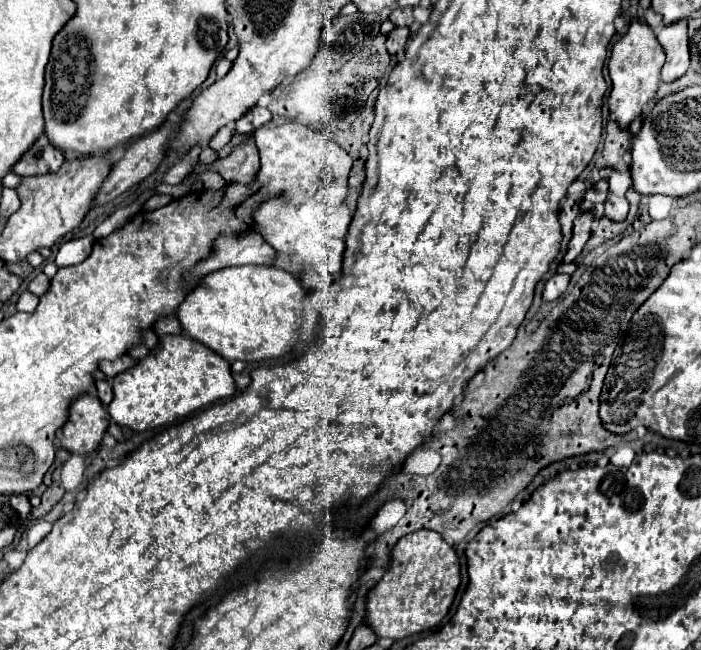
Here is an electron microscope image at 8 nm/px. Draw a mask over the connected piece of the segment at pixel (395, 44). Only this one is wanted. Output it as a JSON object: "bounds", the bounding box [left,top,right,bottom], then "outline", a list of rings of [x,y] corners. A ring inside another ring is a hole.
{"bounds":[386,28,410,56],"outline":[[[394,28],[390,34],[388,34],[388,40],[386,40],[386,48],[388,52],[394,56],[398,54],[398,50],[402,50],[406,46],[410,38],[410,30],[408,28]]]}

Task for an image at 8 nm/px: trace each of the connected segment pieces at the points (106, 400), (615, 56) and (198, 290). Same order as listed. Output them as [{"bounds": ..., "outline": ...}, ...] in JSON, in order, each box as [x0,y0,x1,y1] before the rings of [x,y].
[{"bounds":[96,380,112,406],"outline":[[[98,380],[96,388],[98,388],[98,398],[102,400],[102,404],[108,406],[112,402],[112,386],[106,380]]]},{"bounds":[608,18,666,126],"outline":[[[634,18],[630,22],[628,32],[614,44],[610,60],[608,60],[608,70],[612,78],[612,92],[608,98],[608,106],[620,126],[630,126],[630,122],[642,112],[646,102],[654,98],[660,84],[660,70],[664,60],[666,60],[666,54],[656,34],[652,32],[652,28],[640,18]]]},{"bounds":[176,264,304,362],"outline":[[[258,264],[234,266],[234,268],[222,268],[202,278],[202,284],[198,284],[178,306],[176,316],[182,324],[184,334],[202,342],[228,362],[234,360],[254,362],[254,360],[280,358],[292,348],[292,344],[298,338],[298,328],[302,324],[302,298],[304,290],[300,282],[282,268],[258,266]]]}]

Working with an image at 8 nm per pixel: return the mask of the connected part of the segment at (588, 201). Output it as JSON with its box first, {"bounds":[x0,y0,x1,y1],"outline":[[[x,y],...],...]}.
{"bounds":[582,180,608,208],"outline":[[[600,180],[598,184],[594,184],[594,186],[584,194],[582,204],[586,204],[586,208],[590,208],[590,206],[594,206],[594,204],[598,204],[598,202],[604,202],[606,196],[608,196],[606,190],[608,190],[608,182],[606,182],[606,180]]]}

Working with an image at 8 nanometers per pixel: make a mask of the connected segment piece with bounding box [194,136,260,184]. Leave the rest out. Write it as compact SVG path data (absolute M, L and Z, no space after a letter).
M252 136L246 140L246 144L240 144L234 148L234 152L228 158L222 158L216 162L216 166L198 166L194 172L204 172L208 168L214 168L224 176L228 184L250 184L258 174L260 160L258 150L254 146Z

